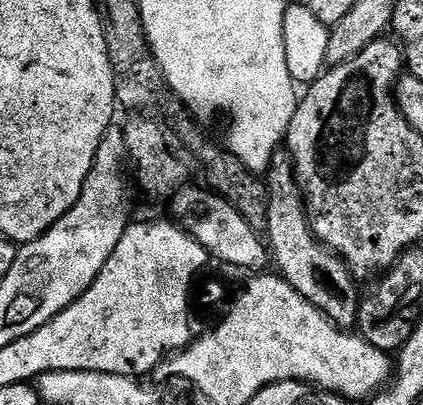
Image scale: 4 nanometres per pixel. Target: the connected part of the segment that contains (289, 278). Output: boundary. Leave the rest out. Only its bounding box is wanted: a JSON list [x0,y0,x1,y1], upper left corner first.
[265,150,360,329]

